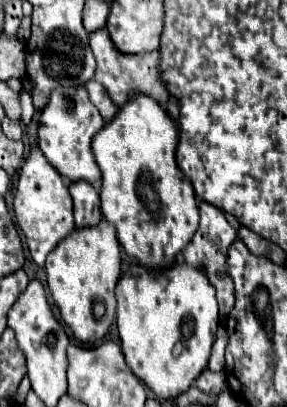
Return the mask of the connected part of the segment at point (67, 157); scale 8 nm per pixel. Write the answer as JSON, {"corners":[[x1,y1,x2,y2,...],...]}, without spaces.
{"corners":[[68,87,54,89,50,93,48,105,42,109,38,117,38,145,50,165,68,181,88,181,92,185,100,183,100,169,92,157,90,143,92,137,104,127,104,119,100,111,86,97,84,87]]}

